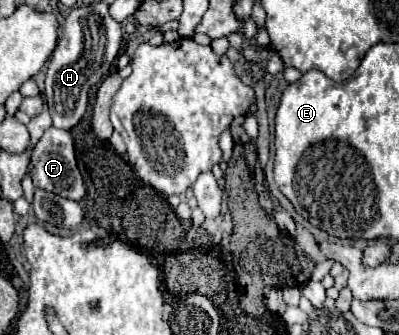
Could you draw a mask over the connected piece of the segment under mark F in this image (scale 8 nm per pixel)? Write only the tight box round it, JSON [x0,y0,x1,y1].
[30,127,86,201]

